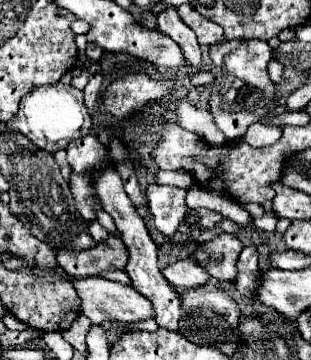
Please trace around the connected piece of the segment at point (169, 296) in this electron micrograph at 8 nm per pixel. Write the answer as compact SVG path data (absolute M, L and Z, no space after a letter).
M80 137L80 141L72 141L72 145L68 145L66 149L68 153L68 163L70 167L74 169L74 173L90 173L92 175L92 187L96 191L96 195L100 197L102 201L102 207L112 215L124 243L128 245L128 251L130 251L130 261L126 265L126 273L132 281L132 287L142 293L144 297L148 297L152 303L154 303L154 309L156 309L156 323L162 327L162 329L168 329L168 331L178 331L178 321L182 319L182 299L180 295L168 285L168 281L164 281L160 269L158 269L158 259L156 259L156 253L158 253L158 247L156 243L152 241L142 217L136 213L130 197L126 195L124 191L124 185L122 185L122 179L118 175L118 171L114 169L114 165L110 163L110 155L108 155L108 147L102 145L96 137Z

